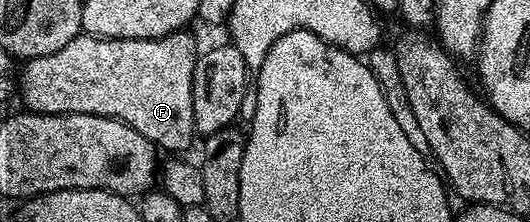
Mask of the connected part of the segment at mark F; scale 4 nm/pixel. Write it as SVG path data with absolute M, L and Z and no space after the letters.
M183 29L173 31L170 35L165 35L159 39L104 39L97 35L87 35L79 33L75 39L68 41L64 49L56 49L56 53L48 53L44 57L36 57L25 64L26 67L20 71L20 95L22 91L22 103L27 112L35 115L99 115L100 117L112 117L128 124L136 133L144 133L148 141L152 141L155 147L166 153L186 153L186 150L193 145L196 140L194 129L194 114L192 113L192 77L196 69L196 61L200 54L200 47L194 44L194 39L190 36L189 30Z

